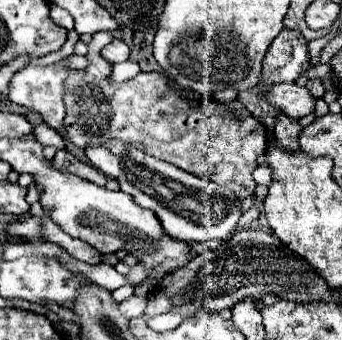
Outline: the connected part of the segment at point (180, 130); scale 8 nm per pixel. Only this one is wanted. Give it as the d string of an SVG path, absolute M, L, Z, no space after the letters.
M95 32L87 44L89 66L85 70L75 70L67 82L67 138L79 148L105 142L105 138L119 138L137 144L147 154L179 166L185 172L231 188L237 198L253 196L255 182L251 172L257 168L257 158L267 148L267 128L237 100L229 104L205 100L197 106L181 98L181 92L177 94L167 76L157 72L141 72L131 82L111 84L111 64L99 56L101 48L111 40L113 32Z

